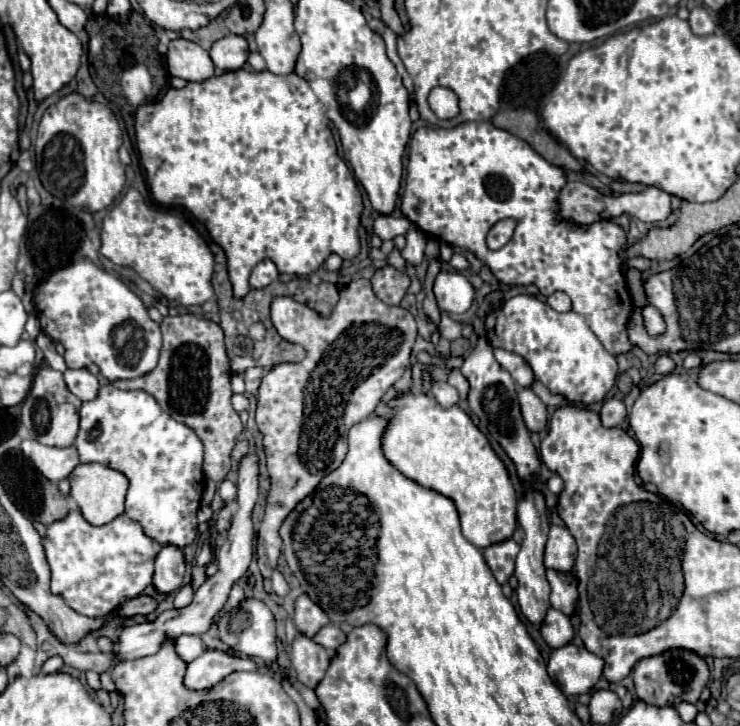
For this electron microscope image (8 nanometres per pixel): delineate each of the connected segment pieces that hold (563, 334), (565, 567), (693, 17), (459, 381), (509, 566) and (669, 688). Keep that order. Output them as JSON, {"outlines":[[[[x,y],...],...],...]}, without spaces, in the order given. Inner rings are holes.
{"outlines":[[[[516,295],[490,311],[486,317],[486,333],[492,347],[524,357],[534,369],[536,381],[544,383],[552,393],[562,393],[572,403],[590,405],[602,401],[618,375],[614,355],[602,347],[584,323],[584,317],[574,311],[558,313],[532,295]]],[[[552,525],[548,543],[546,543],[546,553],[544,553],[544,565],[548,569],[556,569],[562,573],[572,571],[576,561],[576,541],[568,533],[566,527]]],[[[698,5],[690,11],[688,23],[690,23],[692,33],[696,33],[696,35],[712,35],[716,31],[716,21],[710,17],[708,9],[704,9],[702,5]]],[[[450,369],[450,371],[448,371],[448,383],[458,389],[460,399],[466,399],[466,395],[468,395],[468,381],[466,381],[466,377],[460,373],[460,369]]],[[[512,539],[508,541],[502,541],[502,543],[496,543],[496,545],[490,545],[484,549],[484,557],[486,557],[486,563],[490,565],[496,581],[500,585],[504,585],[512,573],[514,573],[514,561],[516,561],[516,555],[520,551],[520,545]]],[[[668,649],[660,655],[644,657],[644,661],[638,661],[638,665],[632,671],[632,679],[636,685],[638,697],[656,707],[676,705],[678,697],[682,697],[682,695],[684,695],[684,701],[696,703],[700,699],[702,689],[708,683],[708,677],[710,677],[710,671],[708,671],[704,657],[700,657],[688,649]]]]}

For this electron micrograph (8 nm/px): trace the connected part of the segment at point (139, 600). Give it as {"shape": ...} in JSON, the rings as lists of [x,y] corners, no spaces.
{"shape":[[[138,595],[134,599],[128,599],[126,605],[118,611],[118,615],[148,615],[158,607],[158,601],[148,595]]]}

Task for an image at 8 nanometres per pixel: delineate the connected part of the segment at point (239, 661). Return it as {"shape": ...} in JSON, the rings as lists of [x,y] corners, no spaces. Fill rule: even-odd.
{"shape":[[[206,649],[188,663],[184,683],[188,689],[210,689],[234,671],[256,671],[256,663],[248,657],[228,655],[218,649]]]}

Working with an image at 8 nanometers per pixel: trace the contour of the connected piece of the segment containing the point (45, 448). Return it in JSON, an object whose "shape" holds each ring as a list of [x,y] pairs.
{"shape":[[[22,441],[22,453],[52,483],[66,479],[74,471],[74,467],[80,463],[74,445],[60,449],[52,445],[42,445],[38,441]]]}

